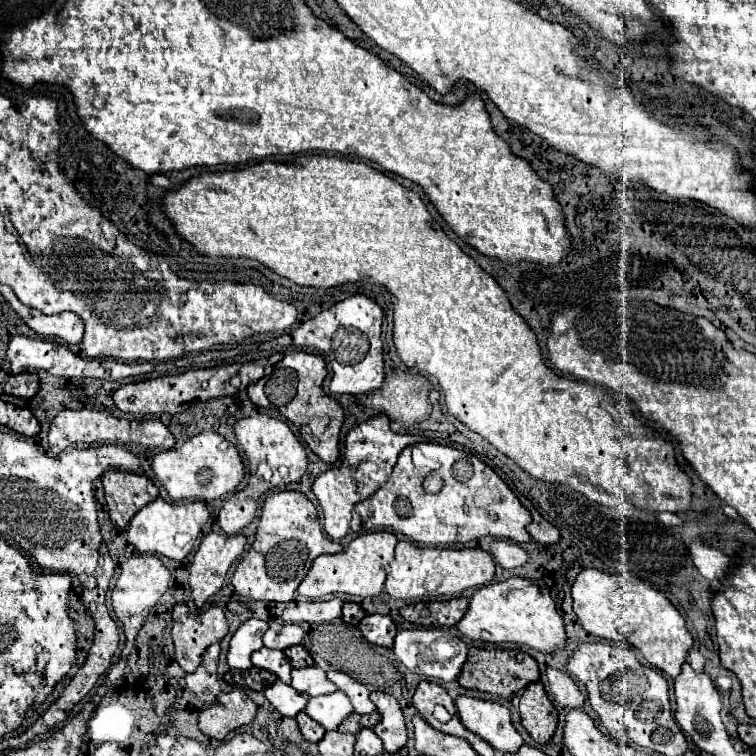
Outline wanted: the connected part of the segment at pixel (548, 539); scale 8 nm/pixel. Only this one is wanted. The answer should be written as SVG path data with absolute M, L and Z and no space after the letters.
M531 509L531 515L533 515L533 521L531 525L527 527L529 529L529 535L541 543L541 545L551 545L551 543L557 543L559 541L559 529L555 525L551 525L541 513L537 513L535 509Z

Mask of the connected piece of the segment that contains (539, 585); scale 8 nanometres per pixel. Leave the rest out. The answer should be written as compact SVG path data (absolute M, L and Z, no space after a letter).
M509 577L499 583L481 587L469 601L469 609L455 625L461 635L477 641L481 631L491 633L491 643L517 643L529 645L543 653L553 653L565 645L565 627L557 611L557 605L543 581L527 581L521 577Z

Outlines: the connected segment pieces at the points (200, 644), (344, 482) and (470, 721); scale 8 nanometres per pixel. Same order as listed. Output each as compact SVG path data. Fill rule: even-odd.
M177 603L173 609L173 643L175 659L187 671L193 673L203 653L211 643L221 641L227 635L229 627L225 615L219 607L211 605L203 613L191 613L185 603Z
M375 415L347 433L341 467L333 467L321 473L313 483L313 493L325 515L323 527L329 537L341 539L347 535L353 505L373 495L387 481L395 463L397 463L397 433L391 431L389 419L385 415Z
M459 695L455 699L455 705L461 723L469 731L485 739L493 749L499 749L503 753L515 753L523 745L521 735L511 723L507 707L483 699L473 699L467 695Z

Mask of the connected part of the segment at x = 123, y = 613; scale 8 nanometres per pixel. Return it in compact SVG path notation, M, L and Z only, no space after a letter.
M155 555L133 557L133 559L129 559L127 563L121 565L121 575L115 581L115 587L111 591L111 603L113 603L113 611L115 611L117 619L123 623L123 631L125 631L125 637L127 637L127 643L125 643L127 649L133 645L133 639L135 639L137 631L143 627L151 607L167 591L169 579L171 579L169 569Z

